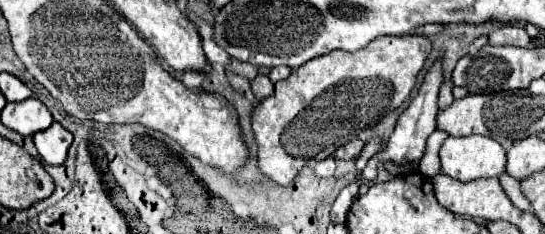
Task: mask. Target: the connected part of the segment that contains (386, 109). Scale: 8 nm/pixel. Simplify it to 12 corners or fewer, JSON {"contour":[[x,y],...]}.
{"contour":[[379,37],[275,83],[251,113],[257,167],[301,167],[373,129],[431,41]]}

